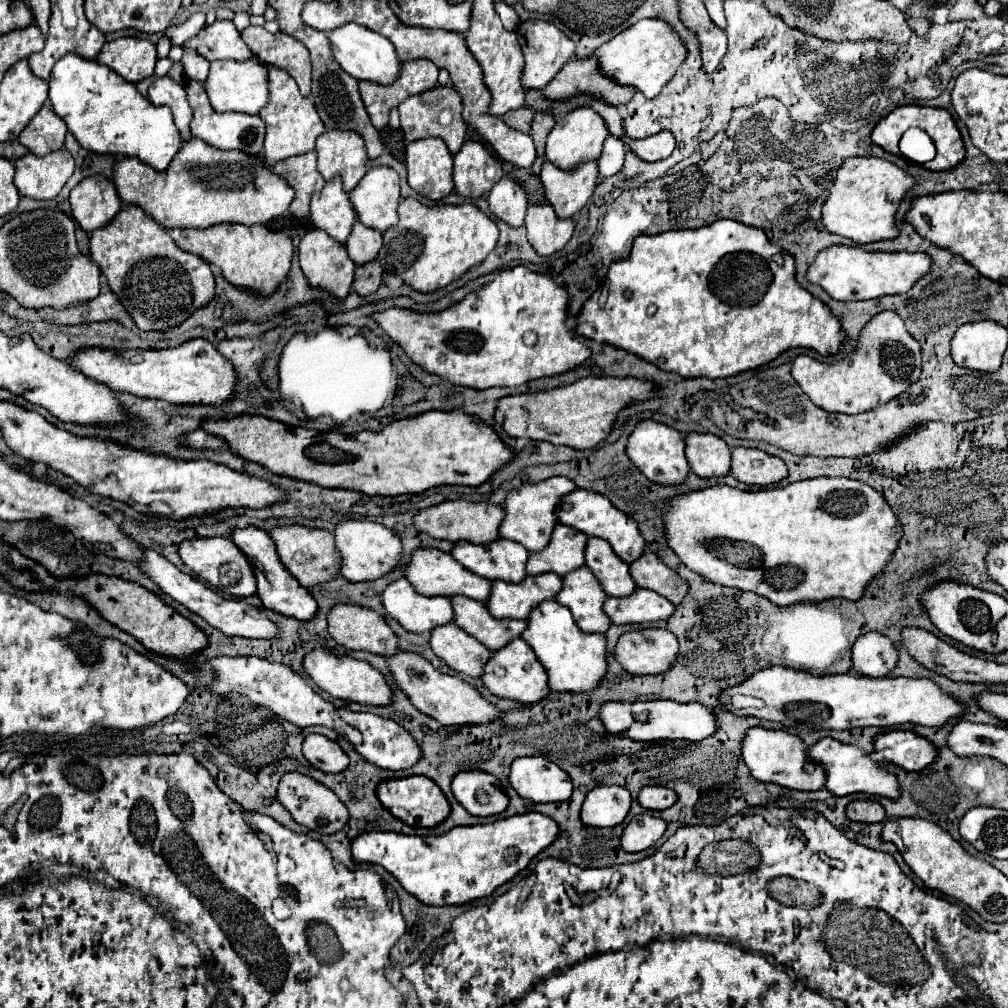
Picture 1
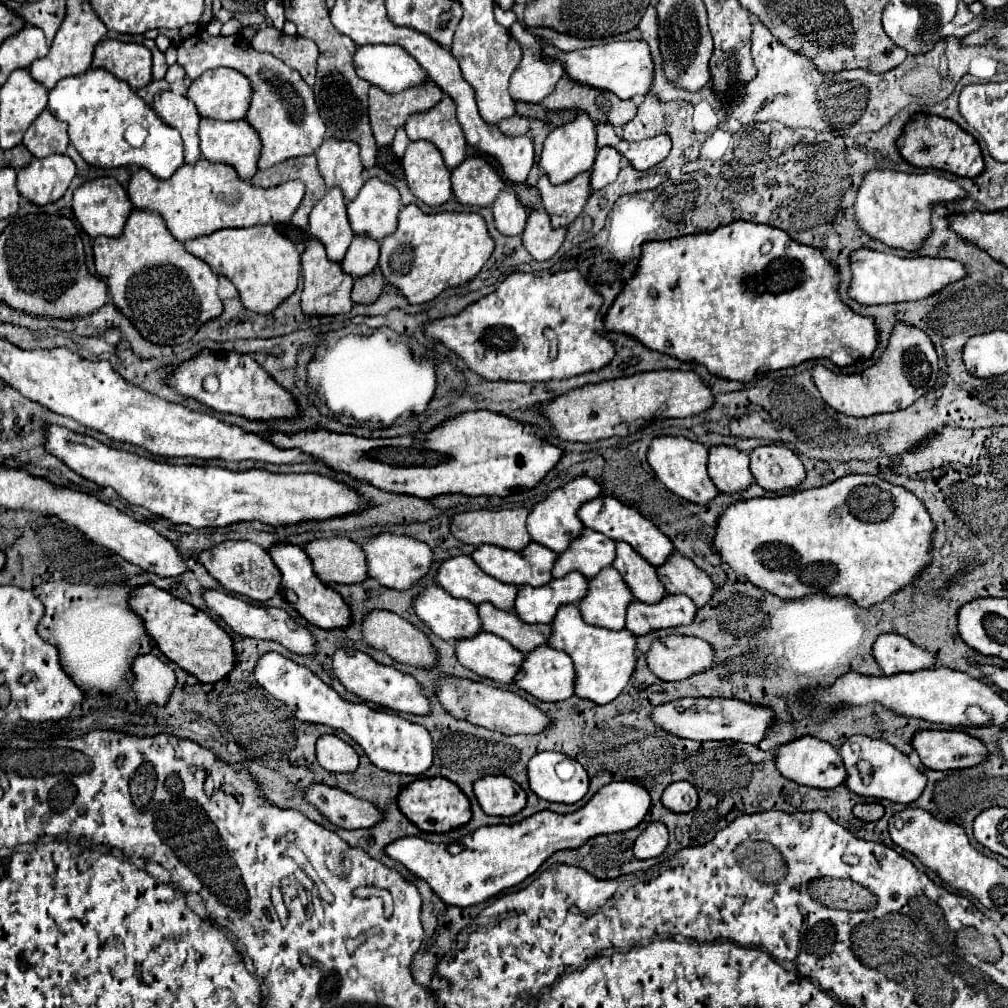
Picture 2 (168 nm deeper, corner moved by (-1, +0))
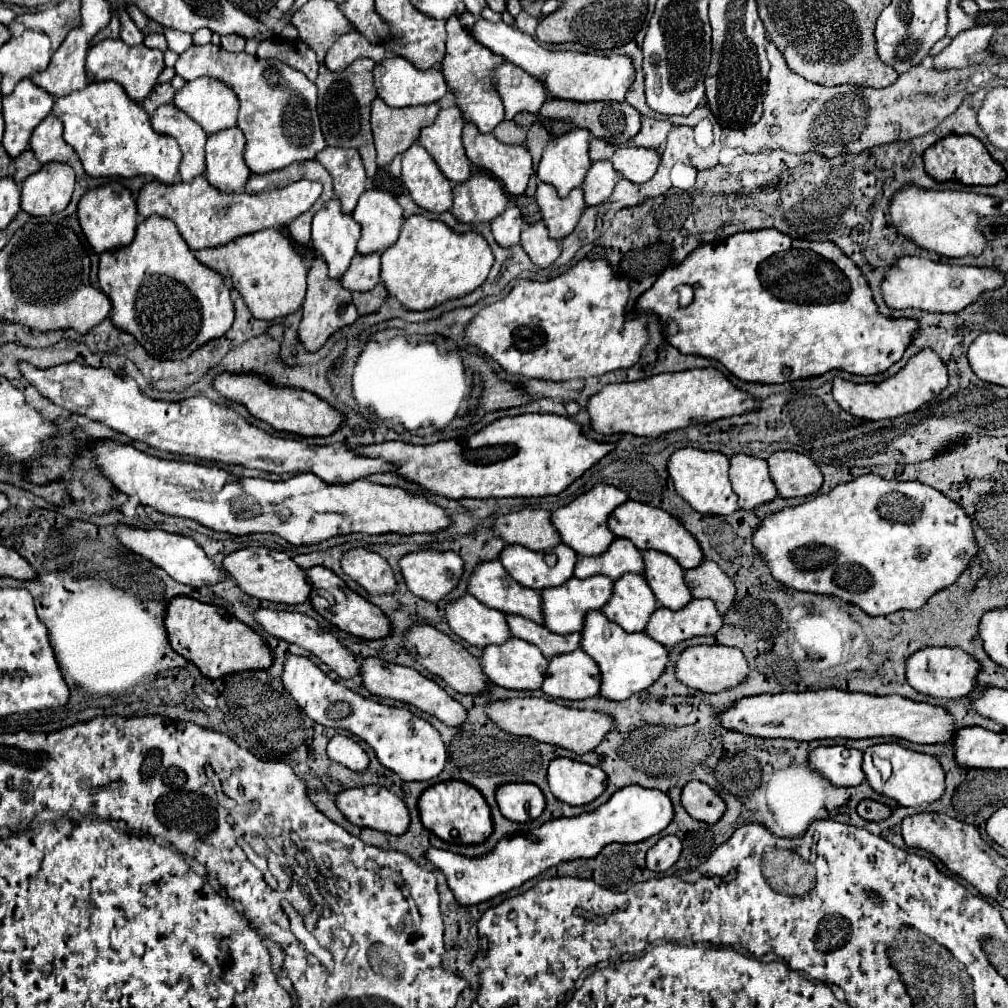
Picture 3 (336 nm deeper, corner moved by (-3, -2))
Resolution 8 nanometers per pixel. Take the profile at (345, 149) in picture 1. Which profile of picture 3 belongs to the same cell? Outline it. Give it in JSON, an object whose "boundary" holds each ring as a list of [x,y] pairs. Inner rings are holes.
{"boundary":[[[324,148],[316,154],[316,160],[332,174],[334,194],[342,202],[342,210],[350,214],[356,208],[360,194],[366,190],[366,174],[358,150]]]}

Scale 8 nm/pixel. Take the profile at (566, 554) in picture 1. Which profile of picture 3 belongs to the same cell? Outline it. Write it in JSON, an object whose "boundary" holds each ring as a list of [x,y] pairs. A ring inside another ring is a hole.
{"boundary":[[[626,538],[612,540],[610,548],[598,556],[578,558],[574,566],[574,578],[588,578],[602,574],[616,580],[626,572],[642,574],[642,554]]]}

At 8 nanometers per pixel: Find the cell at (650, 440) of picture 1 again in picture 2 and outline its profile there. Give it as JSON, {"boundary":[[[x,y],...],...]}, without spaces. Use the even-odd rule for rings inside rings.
{"boundary":[[[660,436],[652,440],[652,446],[648,450],[648,462],[654,468],[660,482],[670,492],[688,502],[710,504],[718,496],[718,490],[708,476],[708,448],[704,444],[692,442],[682,436]]]}

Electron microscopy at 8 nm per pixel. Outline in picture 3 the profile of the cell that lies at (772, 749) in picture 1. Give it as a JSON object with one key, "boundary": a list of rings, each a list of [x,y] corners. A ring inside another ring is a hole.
{"boundary":[[[818,746],[808,754],[808,768],[834,786],[858,786],[864,782],[862,752],[846,746]]]}

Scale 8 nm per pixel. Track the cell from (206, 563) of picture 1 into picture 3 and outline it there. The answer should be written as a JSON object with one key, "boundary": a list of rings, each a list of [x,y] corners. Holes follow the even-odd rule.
{"boundary":[[[242,548],[226,554],[222,560],[222,568],[238,584],[242,592],[258,600],[282,602],[282,604],[300,604],[308,600],[310,584],[306,582],[306,574],[284,552],[270,548]]]}

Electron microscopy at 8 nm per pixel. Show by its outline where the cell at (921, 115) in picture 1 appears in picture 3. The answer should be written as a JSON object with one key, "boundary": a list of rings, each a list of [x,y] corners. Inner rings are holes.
{"boundary":[[[948,134],[948,136],[940,138],[936,144],[932,144],[924,152],[922,158],[924,158],[926,172],[938,182],[942,182],[942,180],[958,180],[958,182],[962,182],[966,186],[976,186],[976,184],[992,186],[992,184],[998,184],[1002,178],[1006,178],[1002,166],[992,160],[992,156],[984,148],[984,144],[974,136]]]}

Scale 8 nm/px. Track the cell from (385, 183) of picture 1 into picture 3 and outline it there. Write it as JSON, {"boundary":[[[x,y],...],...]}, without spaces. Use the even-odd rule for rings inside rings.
{"boundary":[[[378,188],[366,190],[360,196],[352,216],[362,226],[362,236],[358,240],[360,254],[384,252],[390,248],[398,240],[404,222],[402,206],[394,194]]]}

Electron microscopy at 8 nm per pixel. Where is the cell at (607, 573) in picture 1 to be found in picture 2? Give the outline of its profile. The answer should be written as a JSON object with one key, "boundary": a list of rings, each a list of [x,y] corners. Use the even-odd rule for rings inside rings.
{"boundary":[[[626,542],[616,544],[614,568],[620,570],[636,600],[656,604],[666,596],[666,588],[658,578],[658,570],[650,562],[646,562],[644,556],[636,554],[636,550],[630,544]]]}

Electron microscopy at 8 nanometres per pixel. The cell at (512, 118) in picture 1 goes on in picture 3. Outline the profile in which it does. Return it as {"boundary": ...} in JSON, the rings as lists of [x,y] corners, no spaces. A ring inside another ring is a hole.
{"boundary":[[[514,120],[500,122],[492,132],[504,144],[524,144],[526,142],[526,128],[518,126]]]}

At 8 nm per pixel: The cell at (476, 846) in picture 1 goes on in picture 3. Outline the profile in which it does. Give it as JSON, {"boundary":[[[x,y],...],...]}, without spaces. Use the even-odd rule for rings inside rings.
{"boundary":[[[624,786],[616,790],[610,796],[610,800],[604,802],[594,812],[584,812],[572,818],[554,818],[526,834],[508,834],[488,854],[470,858],[448,850],[430,848],[424,856],[428,862],[432,862],[434,868],[442,870],[448,888],[454,892],[456,902],[462,906],[470,906],[490,900],[512,888],[518,888],[526,880],[542,874],[544,870],[556,866],[558,862],[576,858],[594,858],[610,842],[620,842],[620,844],[642,842],[662,832],[670,824],[672,814],[674,814],[672,802],[664,792],[642,786]]]}

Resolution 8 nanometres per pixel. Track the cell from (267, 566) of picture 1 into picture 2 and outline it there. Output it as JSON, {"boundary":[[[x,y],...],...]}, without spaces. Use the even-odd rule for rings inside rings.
{"boundary":[[[276,544],[268,552],[270,552],[274,564],[278,566],[278,570],[282,572],[282,584],[284,584],[284,588],[292,590],[298,596],[298,602],[294,604],[294,608],[310,624],[320,626],[324,630],[330,630],[330,628],[348,628],[352,624],[352,612],[350,612],[348,604],[344,604],[344,598],[316,576],[316,570],[312,568],[312,562],[308,560],[306,552],[300,546]]]}

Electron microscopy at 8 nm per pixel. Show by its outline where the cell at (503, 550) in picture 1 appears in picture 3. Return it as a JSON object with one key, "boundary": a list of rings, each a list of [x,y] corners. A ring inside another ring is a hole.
{"boundary":[[[560,544],[552,550],[558,560],[554,566],[546,566],[544,564],[544,552],[532,552],[524,546],[506,546],[498,560],[504,566],[504,570],[520,584],[526,588],[534,588],[534,590],[542,590],[542,588],[554,588],[560,586],[562,582],[566,582],[568,578],[572,578],[572,570],[574,570],[574,562],[576,562],[576,554],[574,550],[570,550],[568,546]]]}

